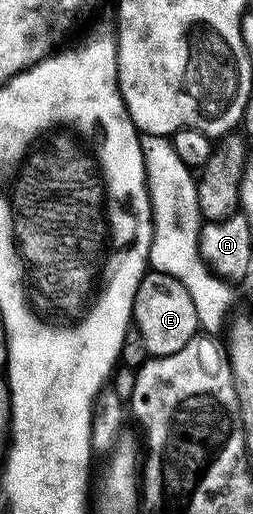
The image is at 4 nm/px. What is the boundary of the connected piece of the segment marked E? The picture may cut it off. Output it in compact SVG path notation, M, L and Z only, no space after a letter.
M153 271L145 272L138 283L132 319L138 331L142 331L142 343L146 343L146 351L152 357L165 357L174 355L174 351L182 351L182 347L186 347L186 343L190 343L201 328L187 288L178 279Z

